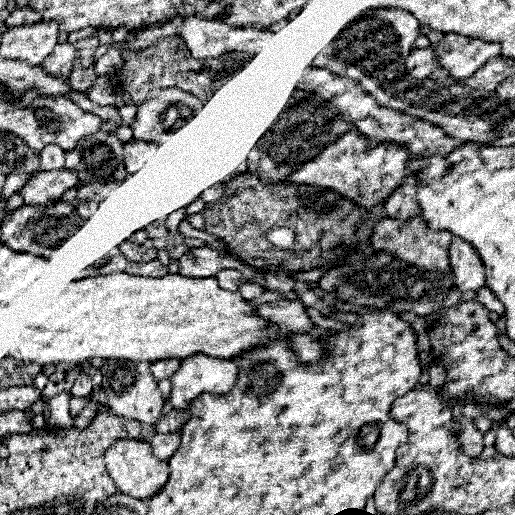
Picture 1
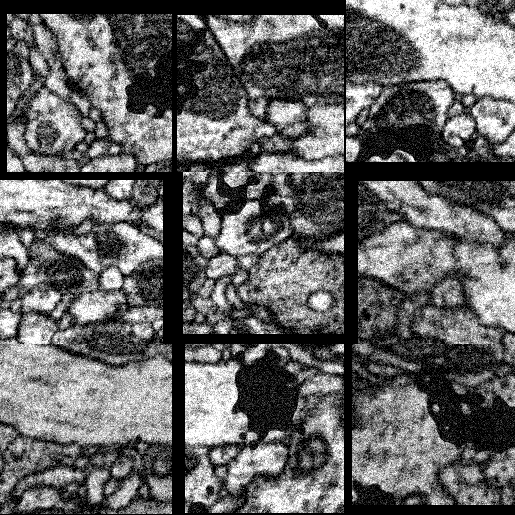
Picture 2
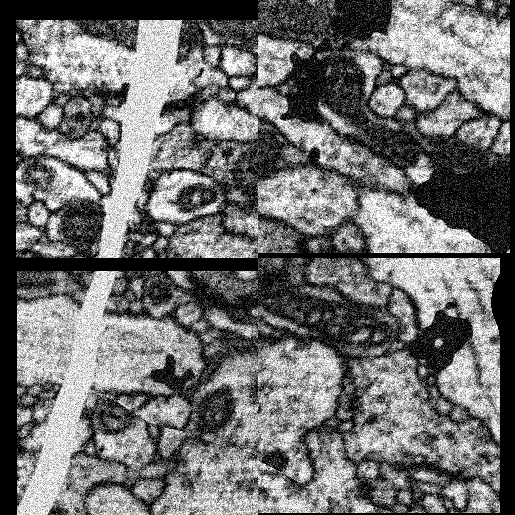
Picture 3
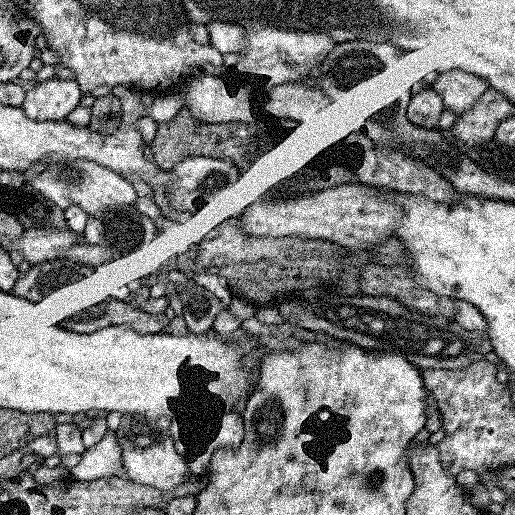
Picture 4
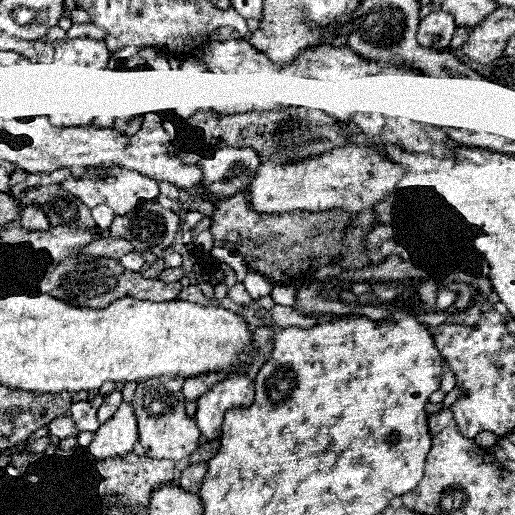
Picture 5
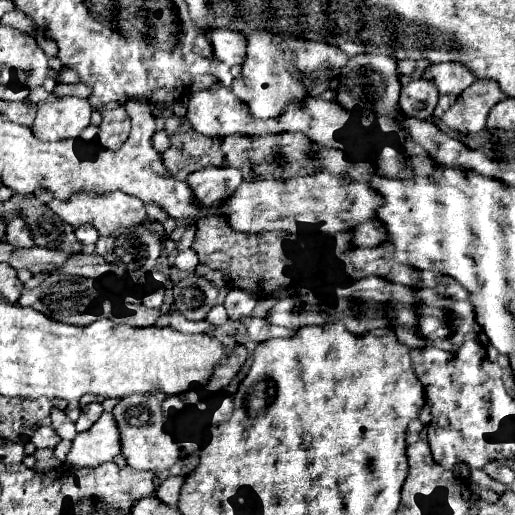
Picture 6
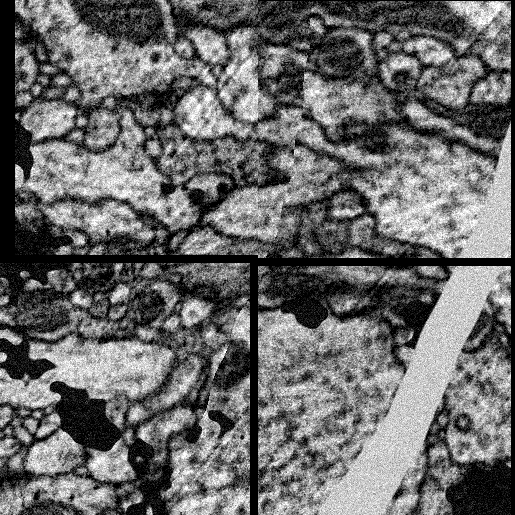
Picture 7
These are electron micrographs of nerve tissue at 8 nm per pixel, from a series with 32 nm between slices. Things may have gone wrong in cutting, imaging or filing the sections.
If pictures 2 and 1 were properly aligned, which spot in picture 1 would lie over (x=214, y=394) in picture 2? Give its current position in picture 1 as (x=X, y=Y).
(x=157, y=306)

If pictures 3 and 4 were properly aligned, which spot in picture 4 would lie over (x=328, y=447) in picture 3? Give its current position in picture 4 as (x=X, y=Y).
(x=426, y=459)

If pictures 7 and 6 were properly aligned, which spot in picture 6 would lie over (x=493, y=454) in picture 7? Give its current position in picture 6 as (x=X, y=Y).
(x=476, y=456)

